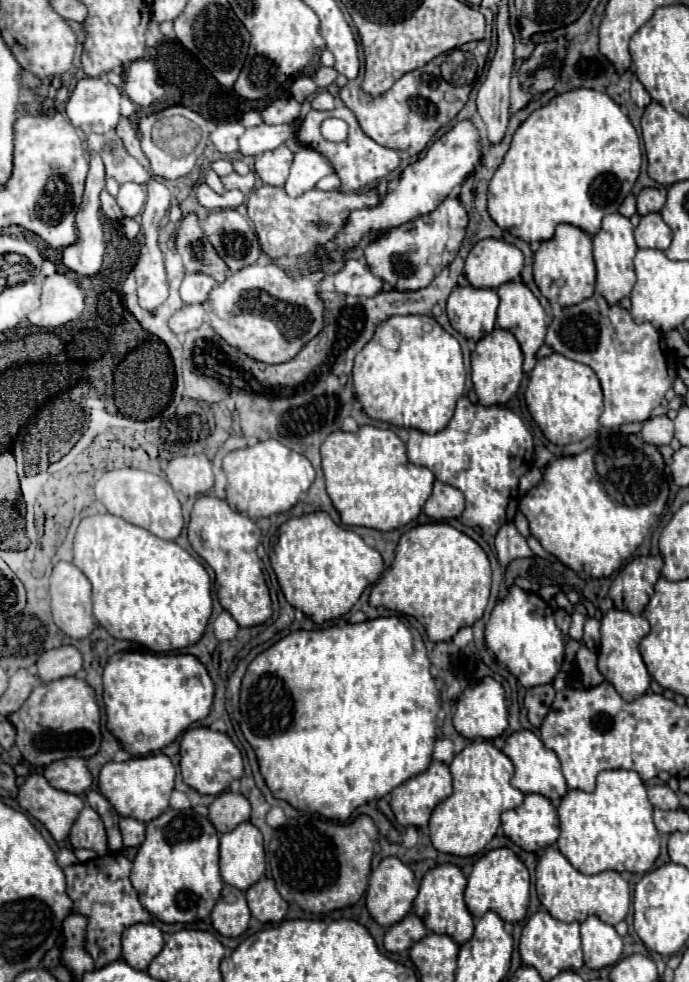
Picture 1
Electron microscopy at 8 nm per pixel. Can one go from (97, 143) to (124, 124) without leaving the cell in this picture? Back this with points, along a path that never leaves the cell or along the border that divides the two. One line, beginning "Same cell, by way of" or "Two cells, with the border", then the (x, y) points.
Two cells, with the border (116, 130), (127, 153), (130, 153), (149, 171)

